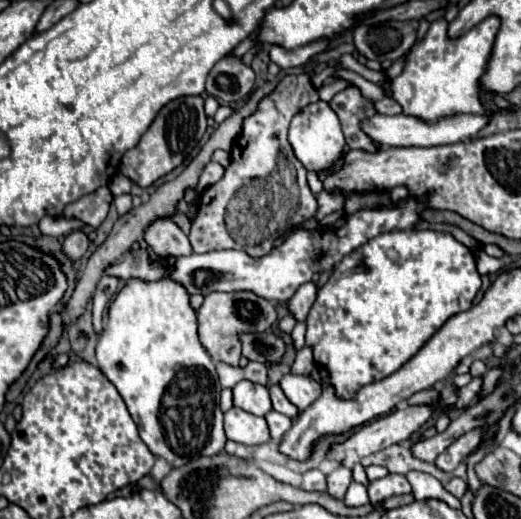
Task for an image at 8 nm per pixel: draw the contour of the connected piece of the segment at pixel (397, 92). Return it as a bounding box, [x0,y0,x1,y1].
[392,16,500,120]

